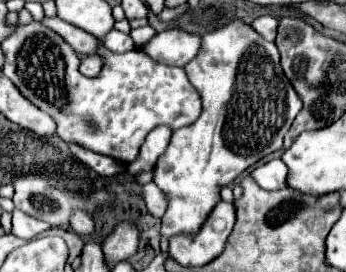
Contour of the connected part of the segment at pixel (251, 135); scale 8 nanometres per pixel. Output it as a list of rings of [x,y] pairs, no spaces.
[[[232,20],[226,26],[202,36],[200,54],[186,66],[192,86],[202,98],[202,114],[196,124],[180,128],[172,134],[166,152],[156,164],[154,182],[168,196],[168,210],[162,216],[162,236],[172,238],[178,234],[194,236],[206,222],[212,208],[220,202],[220,188],[234,182],[246,168],[254,166],[268,154],[282,148],[282,138],[292,126],[302,102],[288,82],[280,66],[280,54],[274,42],[264,40],[252,26],[242,20]]]

